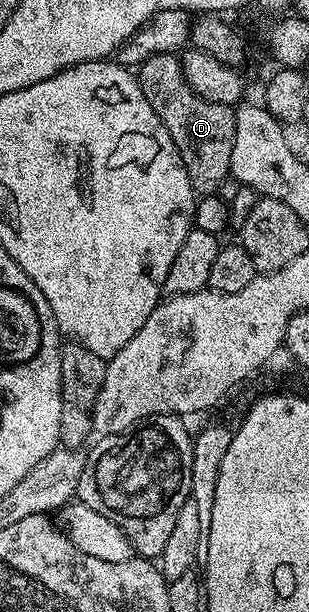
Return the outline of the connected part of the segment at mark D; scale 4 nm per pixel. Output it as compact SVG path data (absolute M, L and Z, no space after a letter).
M175 54L152 55L137 66L136 76L144 91L144 99L148 99L152 111L156 111L156 115L164 123L168 135L172 135L172 143L176 143L176 151L180 151L180 159L188 171L188 179L192 183L195 194L217 194L222 184L230 177L232 143L236 135L234 109L228 105L212 103L208 99L196 95L196 91L192 91L192 87L188 87L182 74L182 62Z

